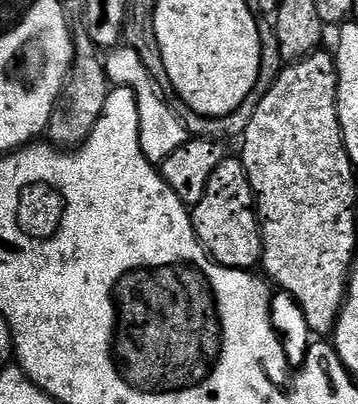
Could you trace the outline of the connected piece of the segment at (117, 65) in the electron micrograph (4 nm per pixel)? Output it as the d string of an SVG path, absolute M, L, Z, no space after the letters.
M128 46L108 49L104 62L105 77L109 79L110 85L130 88L135 94L135 100L139 106L139 146L150 164L159 166L174 150L179 150L179 146L186 144L191 135L177 116L174 105L161 97L164 96L162 89L155 86L151 74L147 74L147 66L143 66L135 50Z

